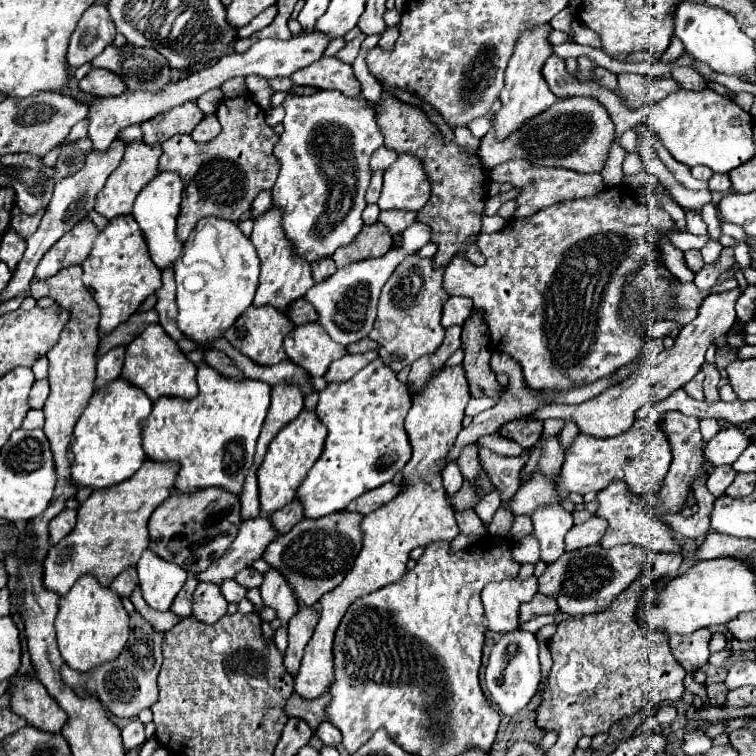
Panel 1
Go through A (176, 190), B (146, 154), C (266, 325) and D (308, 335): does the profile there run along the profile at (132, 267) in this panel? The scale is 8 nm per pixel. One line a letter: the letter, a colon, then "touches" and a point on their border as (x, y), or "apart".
A: touches (146, 241)
B: touches (119, 215)
C: apart
D: apart

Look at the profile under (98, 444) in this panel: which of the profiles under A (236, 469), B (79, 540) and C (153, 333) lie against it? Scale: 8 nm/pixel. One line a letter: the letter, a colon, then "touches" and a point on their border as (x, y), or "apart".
A: touches (140, 430)
B: touches (122, 481)
C: touches (136, 387)

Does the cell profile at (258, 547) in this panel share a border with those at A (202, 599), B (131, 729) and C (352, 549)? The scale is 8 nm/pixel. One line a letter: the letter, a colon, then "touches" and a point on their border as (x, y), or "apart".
A: touches (210, 581)
B: apart
C: touches (270, 543)

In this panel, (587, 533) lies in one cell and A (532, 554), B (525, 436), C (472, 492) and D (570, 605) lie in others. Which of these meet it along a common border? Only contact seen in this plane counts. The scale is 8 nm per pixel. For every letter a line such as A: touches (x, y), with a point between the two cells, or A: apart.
A: apart
B: apart
C: apart
D: touches (582, 547)

